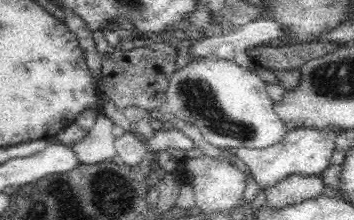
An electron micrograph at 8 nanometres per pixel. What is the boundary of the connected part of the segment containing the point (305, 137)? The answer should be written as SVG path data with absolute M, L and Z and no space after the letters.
M302 128L300 130L288 131L280 142L267 147L246 148L226 148L234 155L238 156L250 169L254 180L259 186L259 200L262 199L266 190L276 186L278 182L294 174L301 176L315 176L326 170L329 158L335 150L333 134L326 130L312 130Z

